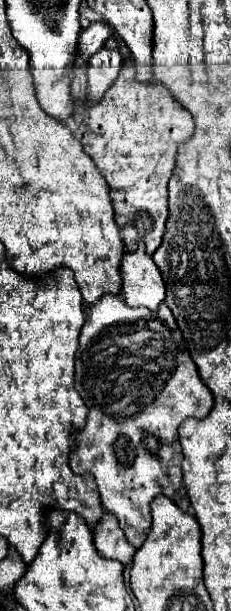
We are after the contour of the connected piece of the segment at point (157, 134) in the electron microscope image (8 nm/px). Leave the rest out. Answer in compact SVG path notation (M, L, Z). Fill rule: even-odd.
M131 64L123 66L123 70L119 72L119 78L107 90L101 102L93 106L83 104L77 108L77 112L79 112L81 122L87 126L87 128L79 128L79 132L83 134L81 136L83 150L91 156L97 170L109 184L109 196L111 196L111 204L115 210L115 222L121 230L125 248L127 250L137 248L137 242L141 238L147 246L147 252L153 254L161 246L163 232L165 232L165 220L169 214L167 212L167 182L177 164L177 148L181 142L193 136L195 126L193 126L191 114L183 110L181 106L177 106L177 102L173 100L171 92L165 86L137 82Z

